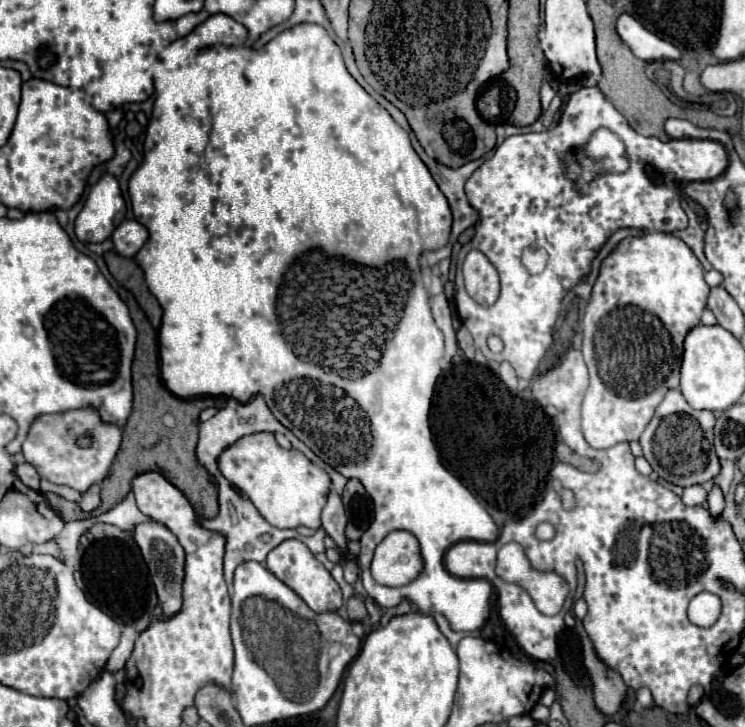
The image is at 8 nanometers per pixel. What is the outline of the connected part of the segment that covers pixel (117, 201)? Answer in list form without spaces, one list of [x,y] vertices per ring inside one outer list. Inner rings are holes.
[[[102,174],[90,188],[80,214],[74,220],[74,234],[80,242],[104,242],[114,228],[124,220],[126,202],[120,194],[118,180],[112,174]]]

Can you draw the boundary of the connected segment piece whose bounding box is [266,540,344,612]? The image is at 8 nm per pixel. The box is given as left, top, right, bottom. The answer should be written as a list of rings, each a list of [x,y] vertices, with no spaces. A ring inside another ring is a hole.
[[[286,540],[278,544],[266,558],[266,568],[280,578],[286,586],[290,586],[314,612],[334,612],[338,610],[342,600],[342,590],[338,582],[332,578],[332,574],[314,558],[314,554],[308,550],[308,546],[300,540]]]

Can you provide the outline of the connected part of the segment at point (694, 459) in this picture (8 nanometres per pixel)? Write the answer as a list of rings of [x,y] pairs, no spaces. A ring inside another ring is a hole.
[[[672,390],[640,436],[642,454],[652,470],[674,486],[686,488],[714,480],[720,474],[720,460],[714,452],[714,424],[716,418],[710,410],[694,410],[678,390]]]

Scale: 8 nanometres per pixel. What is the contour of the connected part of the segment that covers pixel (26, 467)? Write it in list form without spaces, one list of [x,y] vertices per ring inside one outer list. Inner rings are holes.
[[[20,464],[20,466],[16,466],[16,474],[18,474],[18,478],[26,486],[30,486],[32,490],[38,490],[40,478],[38,478],[38,472],[36,472],[36,468],[32,464]]]

